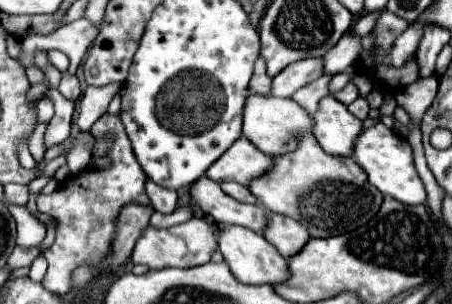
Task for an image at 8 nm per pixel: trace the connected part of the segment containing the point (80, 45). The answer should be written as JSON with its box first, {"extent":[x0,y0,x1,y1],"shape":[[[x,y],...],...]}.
{"extent":[18,19,100,75],"shape":[[[78,19],[68,25],[62,25],[60,29],[56,29],[50,35],[30,35],[30,37],[22,39],[22,53],[20,53],[18,61],[24,67],[30,67],[30,65],[34,65],[36,51],[58,49],[68,55],[70,65],[67,72],[70,75],[76,75],[78,65],[80,65],[82,57],[86,55],[86,49],[90,47],[90,43],[96,39],[98,31],[100,29],[94,27],[94,23]]]}

